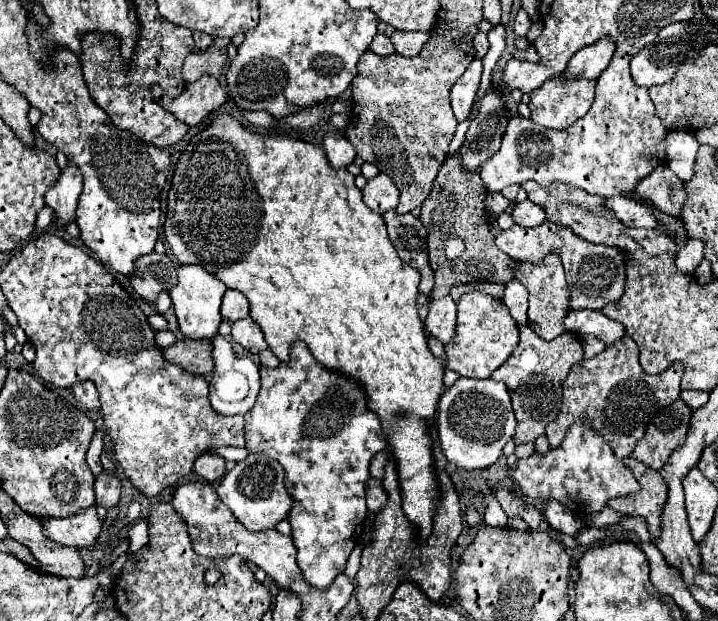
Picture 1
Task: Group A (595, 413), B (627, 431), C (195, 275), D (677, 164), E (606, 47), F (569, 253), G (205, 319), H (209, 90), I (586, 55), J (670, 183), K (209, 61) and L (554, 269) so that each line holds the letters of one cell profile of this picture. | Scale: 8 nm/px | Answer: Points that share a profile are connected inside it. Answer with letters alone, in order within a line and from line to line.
A B
C G
D
E I
F
H
J
K
L

